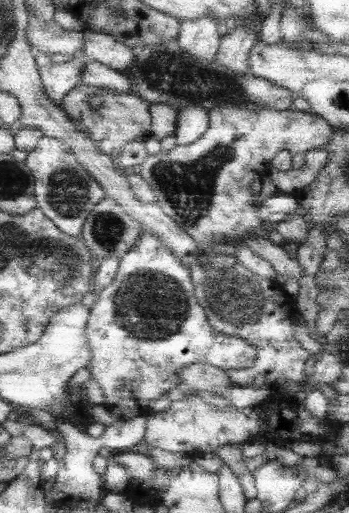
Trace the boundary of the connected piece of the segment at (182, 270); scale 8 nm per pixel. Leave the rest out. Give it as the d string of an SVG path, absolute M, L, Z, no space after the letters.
M143 230L138 242L119 258L113 281L96 294L86 324L92 353L87 369L104 393L102 405L116 421L146 414L152 400L181 387L176 373L186 366L203 363L239 376L254 364L256 350L243 339L216 333L194 292L190 270L157 236Z

